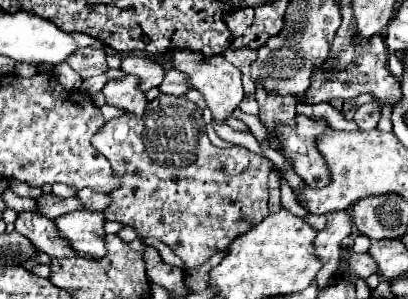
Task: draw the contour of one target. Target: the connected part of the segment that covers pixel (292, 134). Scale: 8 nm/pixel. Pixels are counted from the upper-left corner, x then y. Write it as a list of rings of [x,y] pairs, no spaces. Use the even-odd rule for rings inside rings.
[[[296,116],[294,128],[278,126],[280,144],[290,156],[294,172],[310,188],[323,188],[331,180],[328,166],[314,144],[326,128],[328,124],[324,120],[312,120],[308,116]]]

